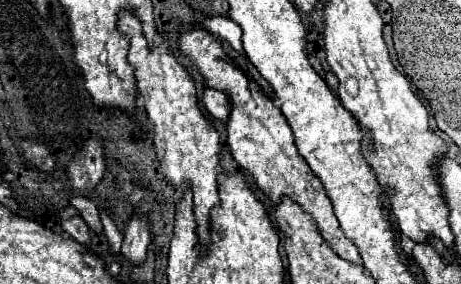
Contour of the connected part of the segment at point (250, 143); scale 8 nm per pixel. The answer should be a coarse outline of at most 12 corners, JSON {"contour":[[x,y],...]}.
{"contour":[[181,27],[183,55],[231,97],[227,143],[275,205],[315,219],[339,257],[343,235],[281,109],[229,61],[211,33]]}

